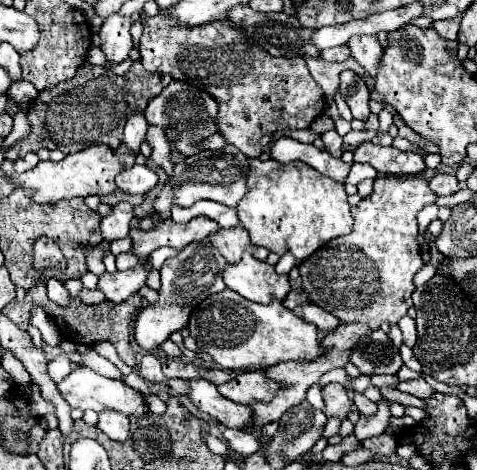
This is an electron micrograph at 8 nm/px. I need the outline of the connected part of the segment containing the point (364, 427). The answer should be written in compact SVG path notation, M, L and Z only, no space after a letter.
M379 401L379 411L377 411L375 415L371 415L371 417L361 415L361 419L357 421L353 433L357 435L359 441L363 441L363 439L367 439L367 437L381 435L381 433L385 433L389 419L391 419L391 415L389 415L387 403L385 403L385 401Z

